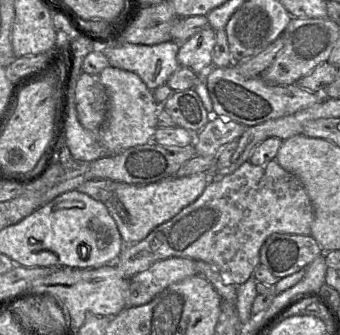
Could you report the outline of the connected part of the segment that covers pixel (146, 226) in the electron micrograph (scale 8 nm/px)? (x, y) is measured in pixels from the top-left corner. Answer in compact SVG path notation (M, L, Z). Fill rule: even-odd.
M201 172L182 178L170 177L147 185L116 182L116 191L104 204L116 222L124 245L133 245L196 201L210 180L210 173Z

